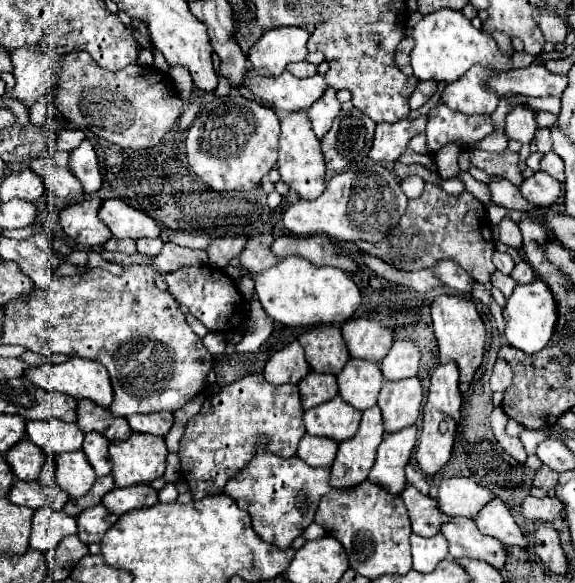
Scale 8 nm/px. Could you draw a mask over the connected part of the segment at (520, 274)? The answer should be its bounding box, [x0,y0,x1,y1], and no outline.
[496,244,536,283]

